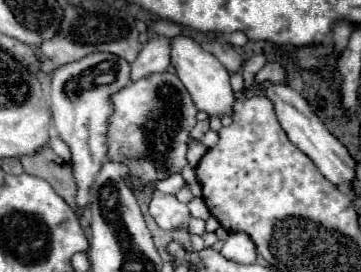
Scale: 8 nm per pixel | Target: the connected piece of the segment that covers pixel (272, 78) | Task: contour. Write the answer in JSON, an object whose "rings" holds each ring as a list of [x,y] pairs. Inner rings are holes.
{"rings":[[[265,64],[257,76],[255,76],[255,82],[261,84],[263,80],[269,80],[269,82],[285,82],[285,70],[281,68],[281,64]]]}

